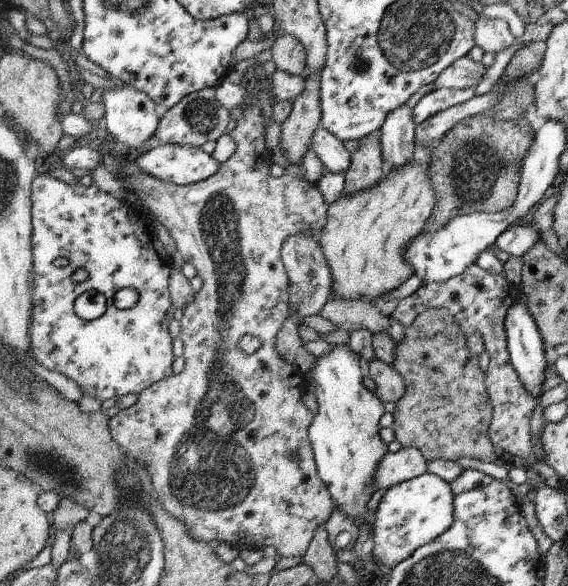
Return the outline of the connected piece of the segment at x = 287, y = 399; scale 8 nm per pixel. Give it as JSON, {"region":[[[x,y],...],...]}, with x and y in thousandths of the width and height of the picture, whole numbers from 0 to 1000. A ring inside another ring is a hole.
{"region":[[[447,172],[444,179],[435,181],[431,188],[423,189],[424,195],[417,205],[417,213],[405,227],[417,246],[414,261],[387,282],[387,292],[379,300],[343,314],[317,317],[305,311],[283,309],[255,295],[231,268],[210,265],[195,253],[192,242],[178,239],[183,258],[194,259],[192,271],[202,268],[208,273],[210,294],[206,305],[224,312],[224,321],[246,334],[246,343],[257,360],[268,363],[273,374],[298,394],[298,401],[305,404],[308,422],[312,422],[312,428],[317,428],[319,439],[326,447],[343,454],[349,471],[359,483],[350,498],[343,502],[340,514],[322,529],[322,539],[315,548],[319,558],[315,573],[324,589],[320,606],[326,614],[324,630],[315,638],[305,637],[305,640],[290,645],[290,650],[278,650],[273,657],[254,664],[241,677],[238,689],[201,708],[190,718],[190,727],[195,746],[220,771],[220,780],[227,785],[248,788],[250,797],[255,797],[259,807],[262,807],[264,836],[276,858],[305,882],[326,892],[331,908],[343,923],[375,930],[389,925],[401,927],[412,930],[419,939],[428,935],[463,939],[472,930],[477,930],[477,933],[484,933],[489,951],[535,951],[544,928],[555,920],[556,903],[570,899],[570,892],[583,882],[592,863],[579,841],[577,829],[570,826],[570,819],[562,812],[549,754],[540,746],[540,729],[548,729],[555,708],[530,684],[530,671],[533,671],[530,660],[539,654],[539,645],[532,645],[533,637],[523,623],[502,619],[502,613],[491,609],[491,602],[484,596],[484,572],[491,568],[498,548],[509,541],[511,526],[511,480],[505,476],[505,461],[496,444],[496,418],[509,403],[523,403],[537,396],[560,403],[576,381],[577,350],[556,314],[544,312],[533,304],[507,295],[489,304],[474,299],[474,282],[467,275],[470,247],[467,247],[468,230],[463,230],[468,224],[465,203],[460,196],[461,183],[456,179],[456,172]],[[428,572],[456,575],[460,592],[442,604],[421,596],[421,582],[424,582]],[[512,770],[523,770],[523,783],[512,783],[509,775]]]}

